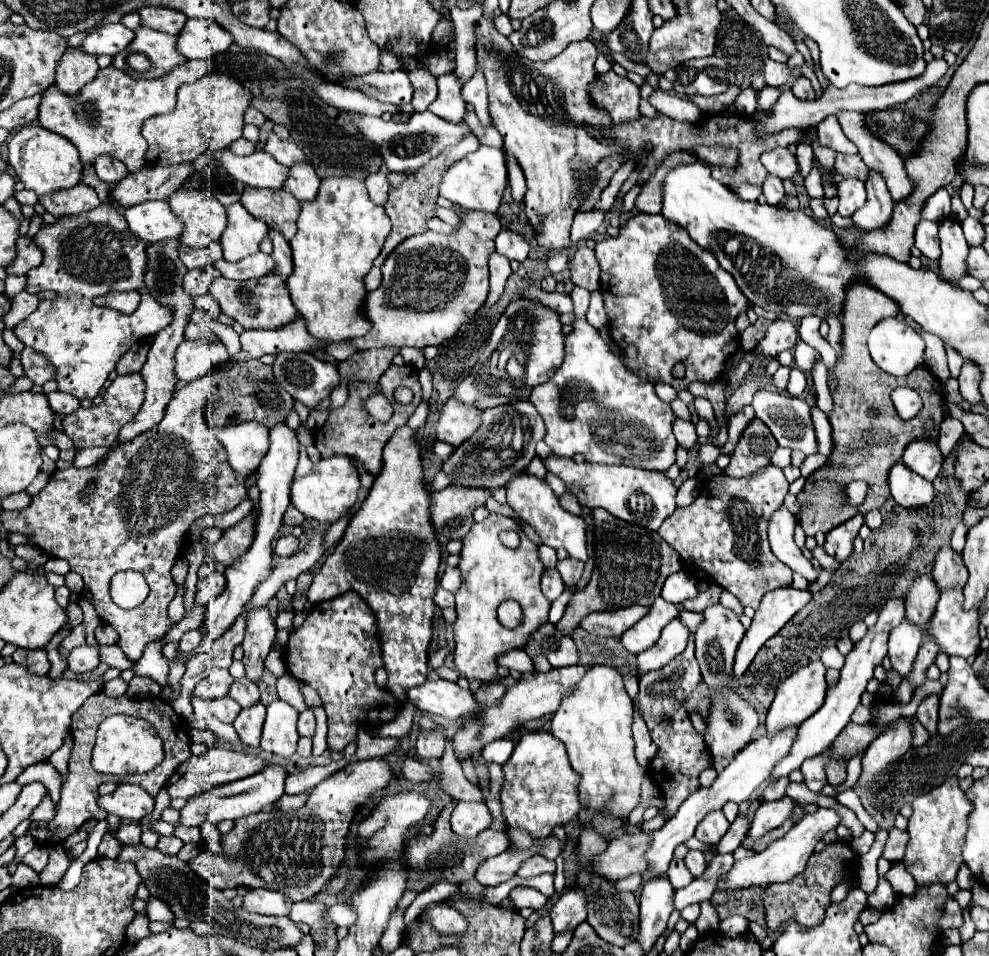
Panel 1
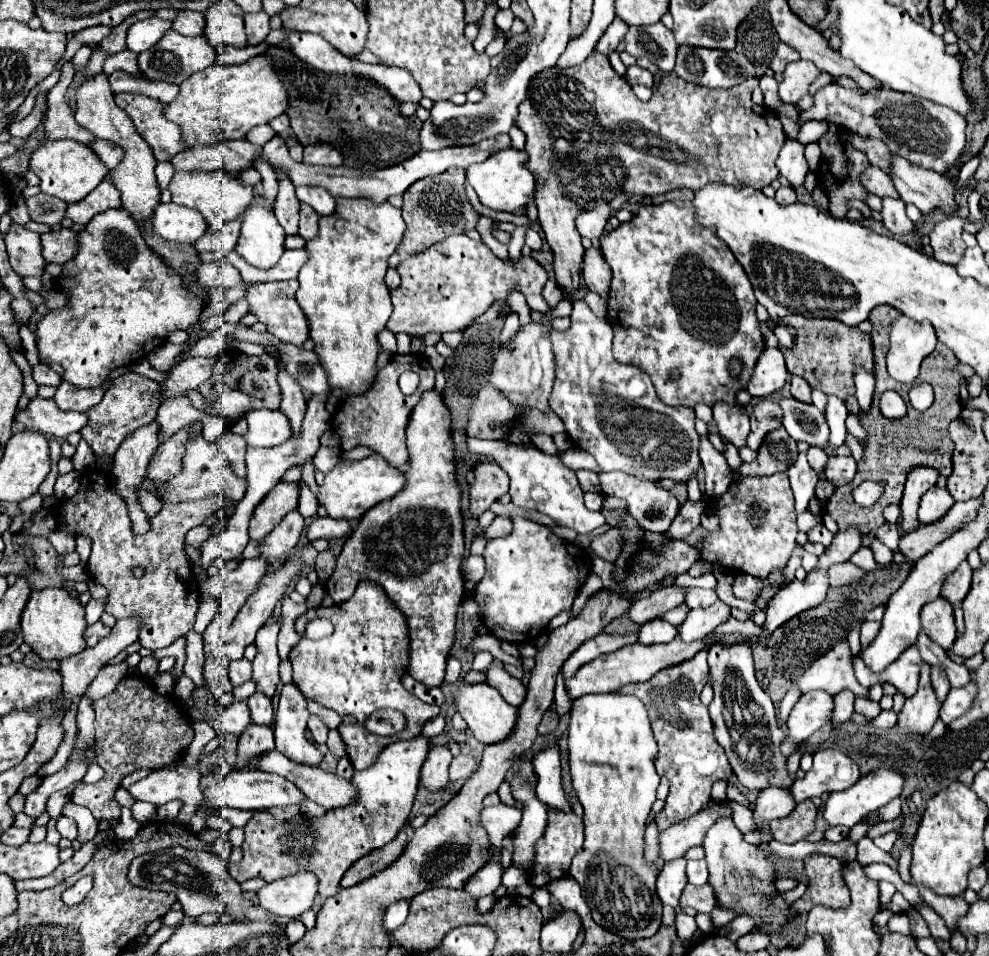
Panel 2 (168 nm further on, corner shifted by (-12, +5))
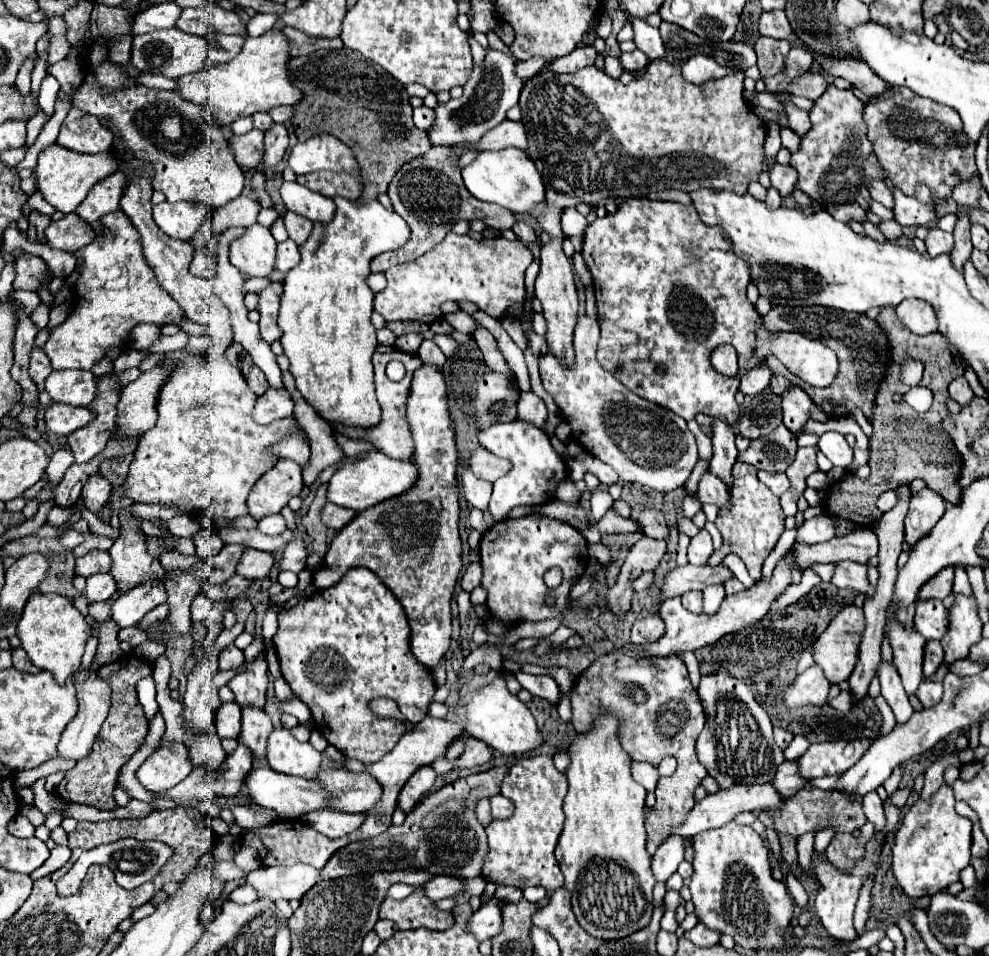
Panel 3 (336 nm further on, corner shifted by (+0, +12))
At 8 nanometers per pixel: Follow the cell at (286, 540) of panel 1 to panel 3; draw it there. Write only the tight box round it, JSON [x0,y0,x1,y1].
[320,504,356,530]

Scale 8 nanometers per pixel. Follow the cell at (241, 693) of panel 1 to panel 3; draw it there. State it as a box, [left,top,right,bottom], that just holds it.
[242,706,272,758]

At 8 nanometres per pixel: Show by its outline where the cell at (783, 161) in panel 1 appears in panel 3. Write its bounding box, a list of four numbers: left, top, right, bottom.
[770,162,796,196]

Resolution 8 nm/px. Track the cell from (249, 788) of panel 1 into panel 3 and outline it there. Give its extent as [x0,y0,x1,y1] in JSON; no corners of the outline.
[244,768,330,820]

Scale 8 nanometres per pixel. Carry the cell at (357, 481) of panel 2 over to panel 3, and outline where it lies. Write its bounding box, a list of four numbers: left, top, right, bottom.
[326,450,416,512]

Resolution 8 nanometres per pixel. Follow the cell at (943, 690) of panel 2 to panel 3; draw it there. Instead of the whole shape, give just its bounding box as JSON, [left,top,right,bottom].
[924,640,944,678]

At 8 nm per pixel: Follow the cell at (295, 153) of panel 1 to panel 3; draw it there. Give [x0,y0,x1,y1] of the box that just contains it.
[288,134,358,174]

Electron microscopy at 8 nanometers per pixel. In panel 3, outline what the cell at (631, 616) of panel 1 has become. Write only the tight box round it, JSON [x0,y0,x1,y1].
[660,564,732,600]

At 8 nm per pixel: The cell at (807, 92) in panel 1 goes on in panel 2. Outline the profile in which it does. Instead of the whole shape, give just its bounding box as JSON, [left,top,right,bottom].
[798,83,966,173]

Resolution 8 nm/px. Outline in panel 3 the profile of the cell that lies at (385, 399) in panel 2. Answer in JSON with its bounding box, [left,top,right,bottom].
[332,350,422,458]

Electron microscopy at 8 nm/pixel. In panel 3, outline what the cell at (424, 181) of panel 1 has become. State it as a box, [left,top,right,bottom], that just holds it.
[372,146,516,272]

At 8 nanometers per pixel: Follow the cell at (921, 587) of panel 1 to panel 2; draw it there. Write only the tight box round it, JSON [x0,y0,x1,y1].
[922,597,956,649]

